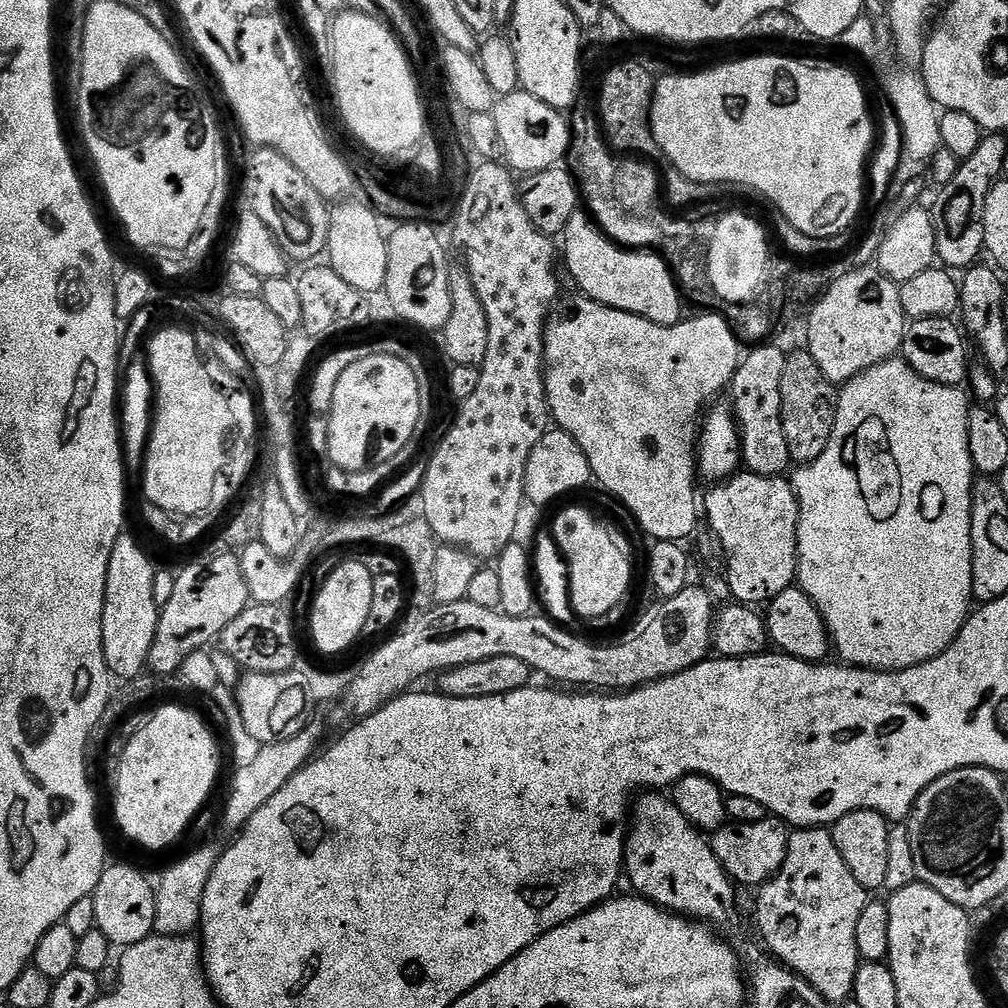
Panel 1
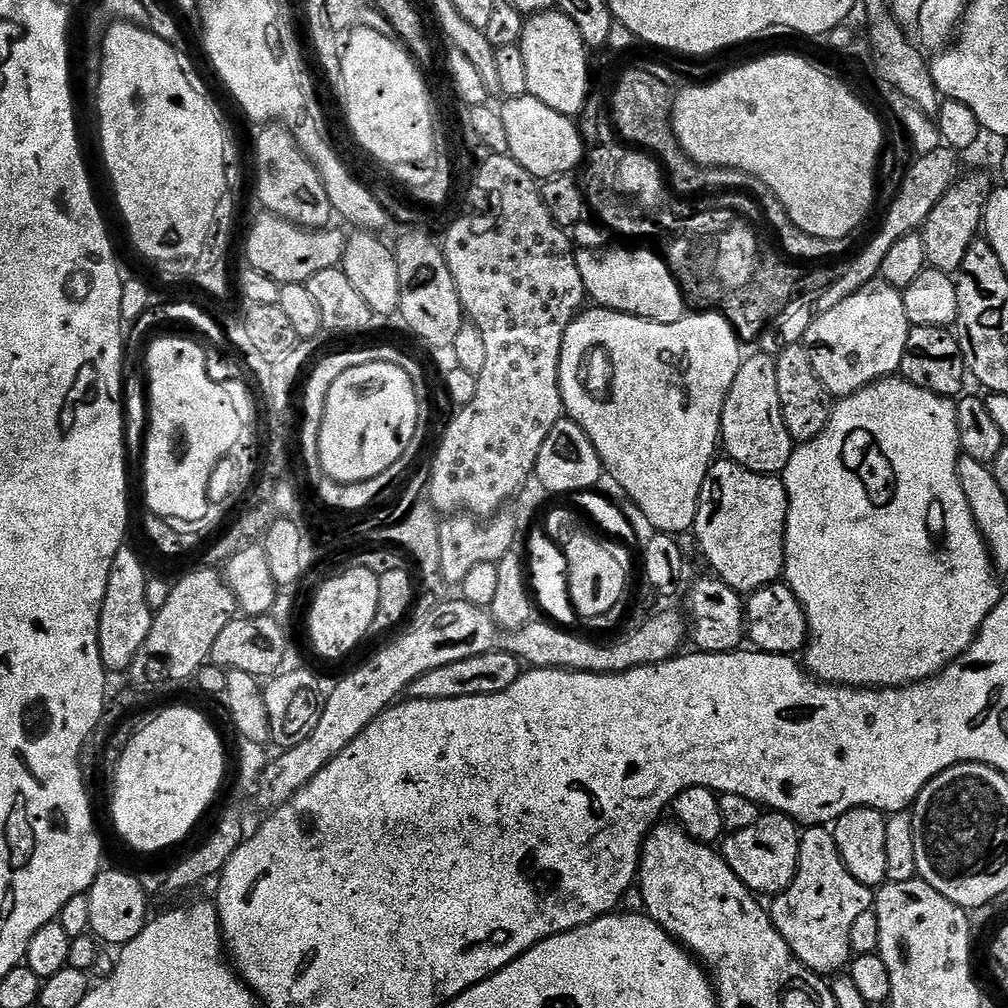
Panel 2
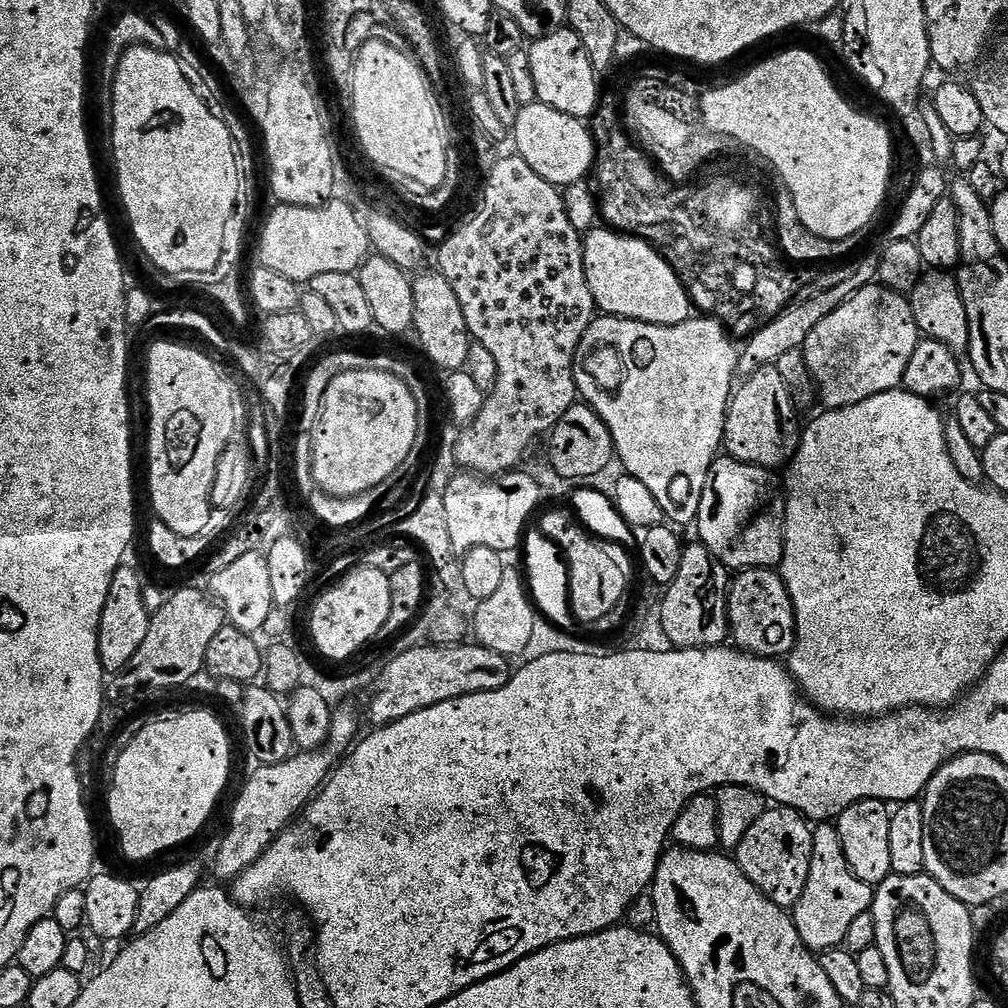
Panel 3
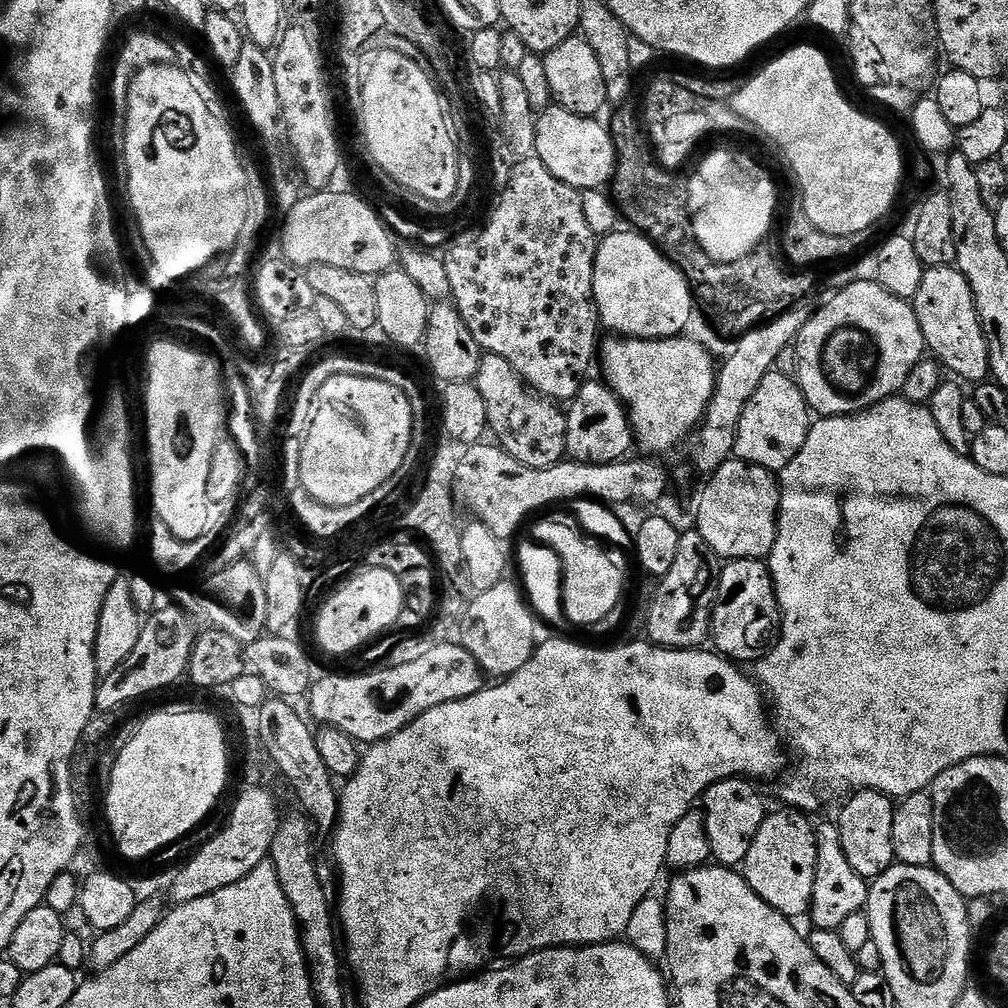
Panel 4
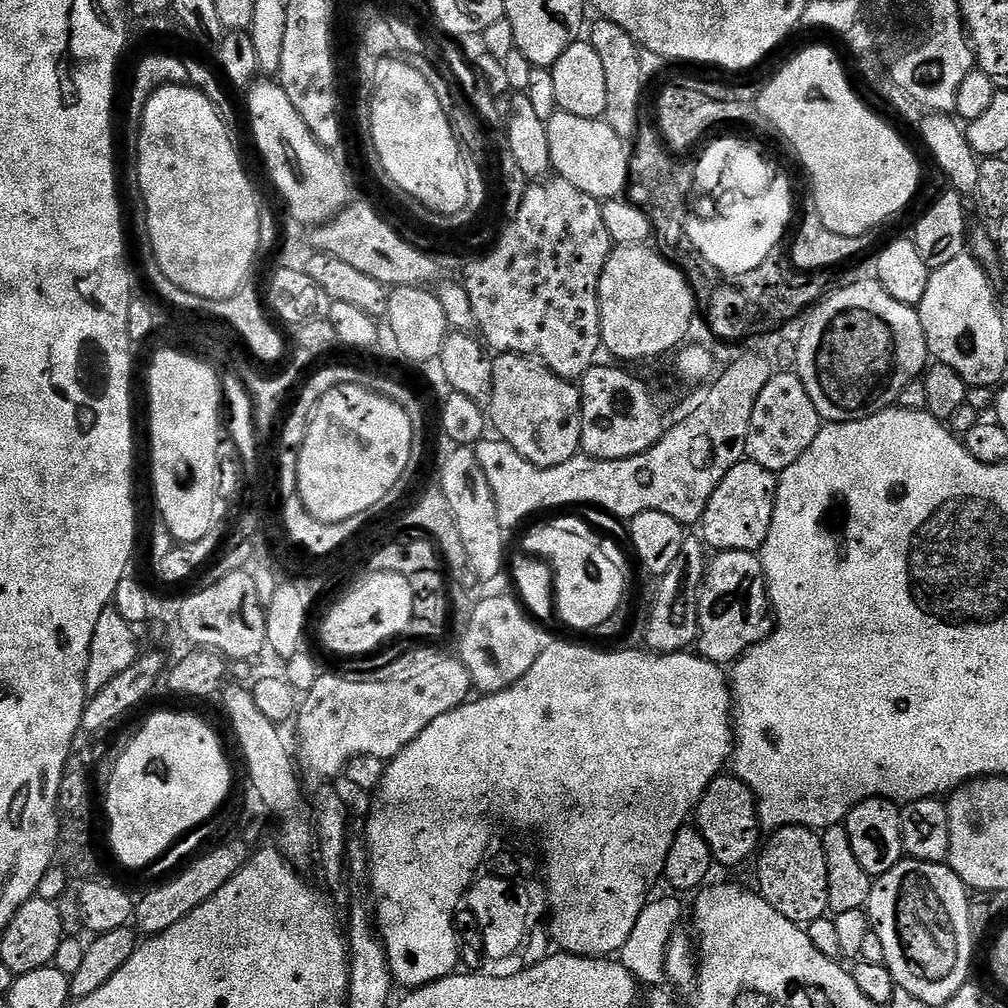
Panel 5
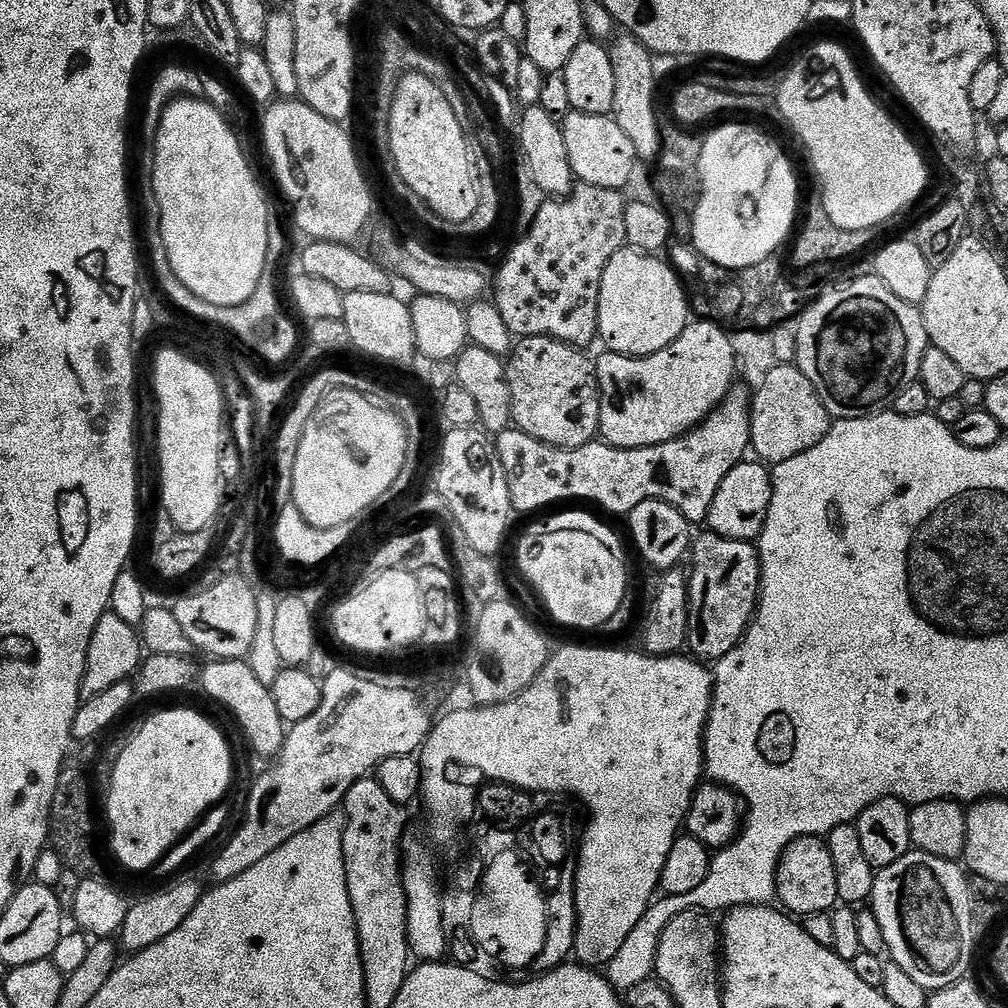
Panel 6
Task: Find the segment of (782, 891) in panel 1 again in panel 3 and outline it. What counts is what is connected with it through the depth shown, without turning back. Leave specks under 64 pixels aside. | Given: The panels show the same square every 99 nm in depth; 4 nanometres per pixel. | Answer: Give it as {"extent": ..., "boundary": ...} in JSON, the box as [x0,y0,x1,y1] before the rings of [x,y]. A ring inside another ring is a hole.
{"extent":[790,822,873,954],"boundary":[[[832,822],[817,823],[812,829],[810,878],[806,878],[806,890],[802,890],[802,898],[798,898],[796,907],[790,912],[792,924],[804,945],[816,954],[841,947],[846,930],[850,930],[850,922],[871,909],[873,895],[873,885],[862,882],[862,878],[850,870],[842,850],[839,827]]]}

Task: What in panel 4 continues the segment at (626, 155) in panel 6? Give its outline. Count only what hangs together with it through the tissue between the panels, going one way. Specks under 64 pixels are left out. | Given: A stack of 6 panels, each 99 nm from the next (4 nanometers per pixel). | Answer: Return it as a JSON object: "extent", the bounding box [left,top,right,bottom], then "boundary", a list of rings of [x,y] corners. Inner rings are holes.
{"extent":[536,106,616,190],"boundary":[[[553,106],[536,117],[536,155],[539,160],[562,182],[587,190],[603,189],[616,175],[616,147],[612,133],[600,125],[599,119],[579,116],[570,110]]]}

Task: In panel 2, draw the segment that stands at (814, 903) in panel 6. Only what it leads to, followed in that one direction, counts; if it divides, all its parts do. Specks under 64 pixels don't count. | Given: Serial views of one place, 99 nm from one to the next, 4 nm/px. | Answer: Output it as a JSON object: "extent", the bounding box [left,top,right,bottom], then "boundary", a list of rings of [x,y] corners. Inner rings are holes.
{"extent":[722,811,801,894],"boundary":[[[769,811],[767,814],[761,814],[754,826],[746,826],[746,830],[725,835],[722,840],[722,855],[730,870],[738,874],[740,881],[753,894],[779,894],[785,892],[796,877],[801,835],[801,825],[791,816]]]}

